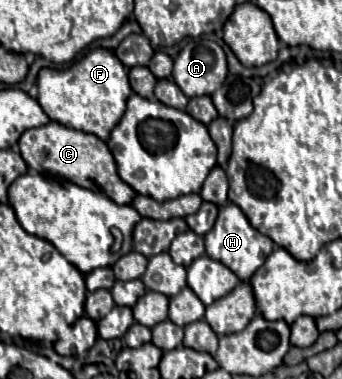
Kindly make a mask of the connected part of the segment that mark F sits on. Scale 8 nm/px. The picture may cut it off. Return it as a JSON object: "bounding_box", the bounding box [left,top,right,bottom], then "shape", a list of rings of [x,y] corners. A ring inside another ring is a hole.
{"bounding_box":[38,48,132,142],"shape":[[[102,48],[88,52],[68,70],[42,70],[38,76],[38,90],[38,102],[52,122],[96,134],[104,142],[120,122],[126,110],[126,100],[132,94],[126,68],[112,52],[106,52]]]}

